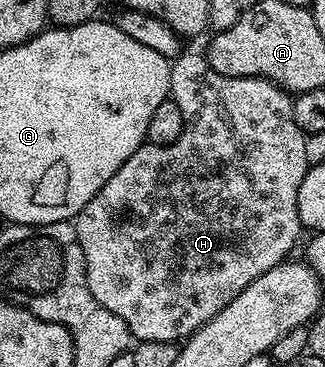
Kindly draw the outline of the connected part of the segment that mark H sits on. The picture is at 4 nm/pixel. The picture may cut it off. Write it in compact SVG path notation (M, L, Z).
M184 51L171 60L171 90L170 99L177 102L181 114L185 118L185 126L181 138L164 148L144 146L138 148L97 190L97 194L80 210L75 217L75 233L81 242L81 250L85 254L87 281L89 290L105 310L113 310L125 326L129 326L132 337L142 342L182 342L192 336L205 322L212 320L218 312L225 310L249 282L261 278L265 270L273 270L273 266L284 263L287 256L295 248L299 240L301 225L297 214L297 190L301 190L301 178L305 178L309 165L305 162L305 134L297 126L293 118L293 100L278 84L272 80L261 78L229 78L225 74L217 74L207 65L206 55Z

